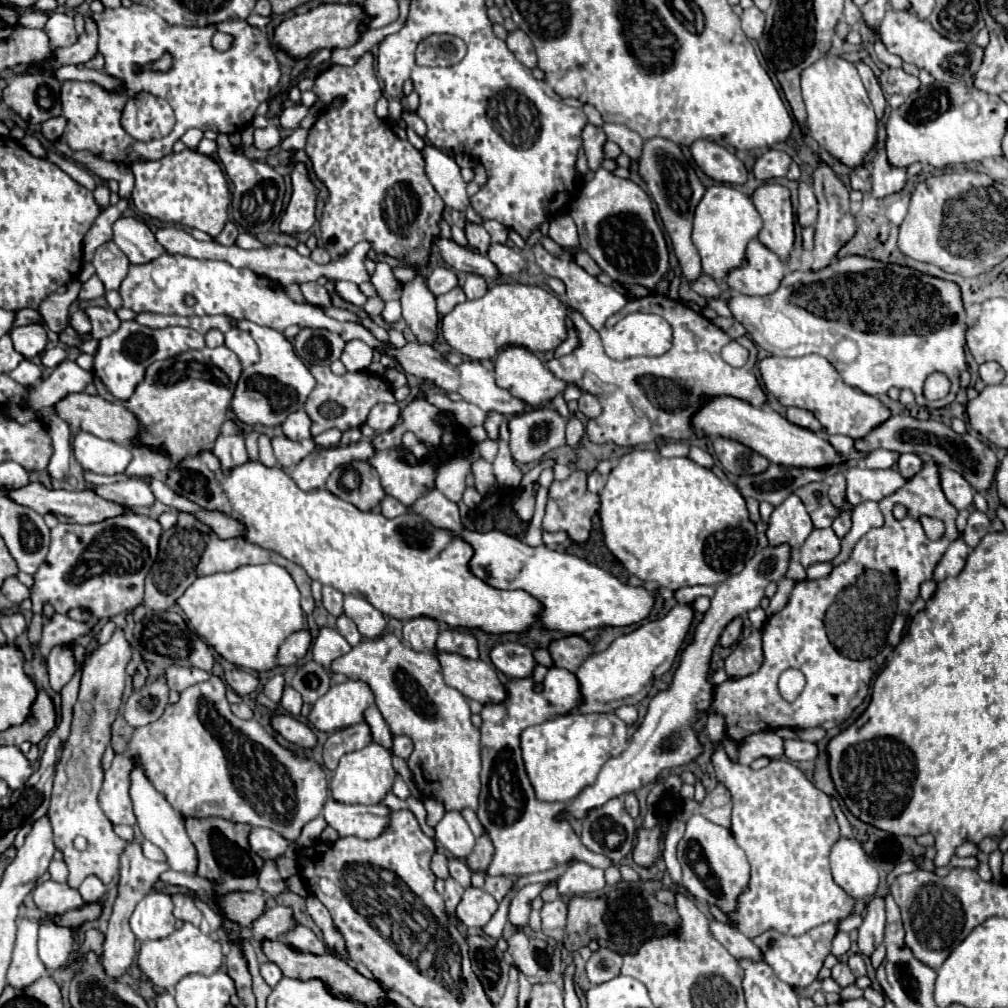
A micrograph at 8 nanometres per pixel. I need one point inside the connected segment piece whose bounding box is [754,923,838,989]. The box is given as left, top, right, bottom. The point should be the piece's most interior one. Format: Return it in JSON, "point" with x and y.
{"point":[796,960]}

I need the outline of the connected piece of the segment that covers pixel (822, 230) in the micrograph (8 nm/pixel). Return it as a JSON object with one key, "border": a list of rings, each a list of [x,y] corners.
{"border":[[[818,161],[818,167],[812,173],[812,187],[814,187],[814,195],[818,199],[818,221],[814,225],[816,233],[814,233],[814,251],[812,251],[814,253],[812,269],[816,271],[816,269],[830,265],[830,261],[836,257],[840,247],[856,233],[856,223],[850,213],[848,189],[840,183],[836,173],[824,161]]]}

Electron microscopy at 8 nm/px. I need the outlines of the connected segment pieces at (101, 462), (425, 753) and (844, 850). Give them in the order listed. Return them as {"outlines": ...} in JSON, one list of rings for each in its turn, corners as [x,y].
{"outlines":[[[[84,431],[74,435],[72,449],[80,465],[86,471],[92,471],[98,475],[124,473],[128,463],[132,461],[132,453],[126,445],[100,439]]],[[[384,633],[370,641],[360,641],[348,655],[338,657],[332,663],[332,673],[344,673],[348,679],[364,681],[374,693],[376,707],[384,715],[392,735],[408,735],[414,741],[414,751],[408,757],[408,767],[412,771],[412,779],[422,793],[424,799],[436,799],[444,805],[446,811],[462,811],[462,809],[478,809],[478,793],[480,793],[480,731],[470,721],[468,699],[448,687],[442,679],[442,667],[436,653],[416,653],[406,643],[402,643],[396,635]]],[[[840,839],[830,853],[834,883],[850,897],[874,897],[878,889],[878,871],[870,863],[862,845],[856,839]]]]}

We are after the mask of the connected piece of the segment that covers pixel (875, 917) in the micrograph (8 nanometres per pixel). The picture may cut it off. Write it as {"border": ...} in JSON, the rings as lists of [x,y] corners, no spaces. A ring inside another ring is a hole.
{"border":[[[872,899],[864,913],[864,923],[860,925],[860,937],[858,937],[858,949],[862,955],[872,955],[874,949],[884,939],[884,899]]]}

